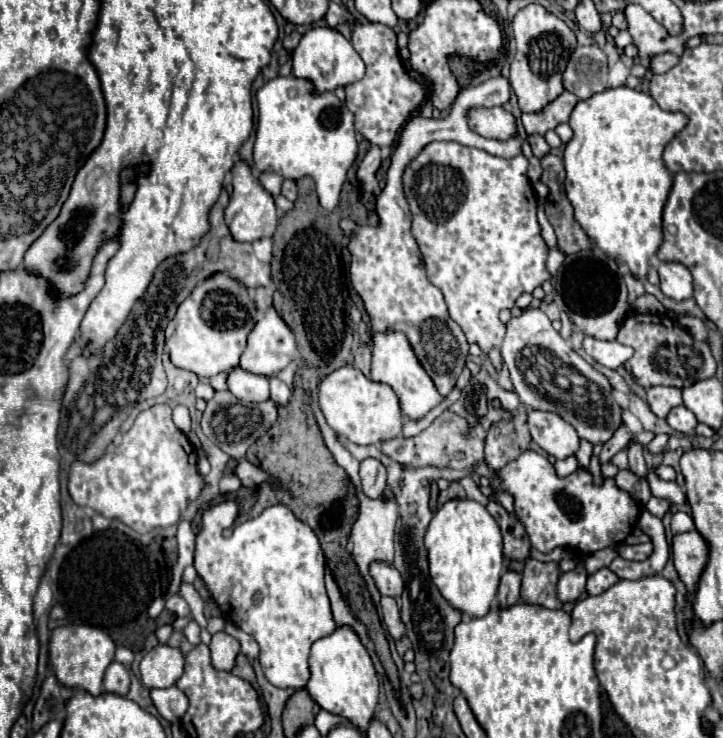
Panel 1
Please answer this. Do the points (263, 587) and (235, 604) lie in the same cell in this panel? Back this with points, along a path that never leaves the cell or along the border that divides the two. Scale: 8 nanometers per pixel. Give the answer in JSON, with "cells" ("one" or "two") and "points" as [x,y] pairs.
{"cells":"one","points":[[251,589]]}

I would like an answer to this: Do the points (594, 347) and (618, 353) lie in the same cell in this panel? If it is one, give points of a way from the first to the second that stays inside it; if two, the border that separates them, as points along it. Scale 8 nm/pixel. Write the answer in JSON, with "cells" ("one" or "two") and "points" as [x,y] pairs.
{"cells":"one","points":[[607,346]]}

